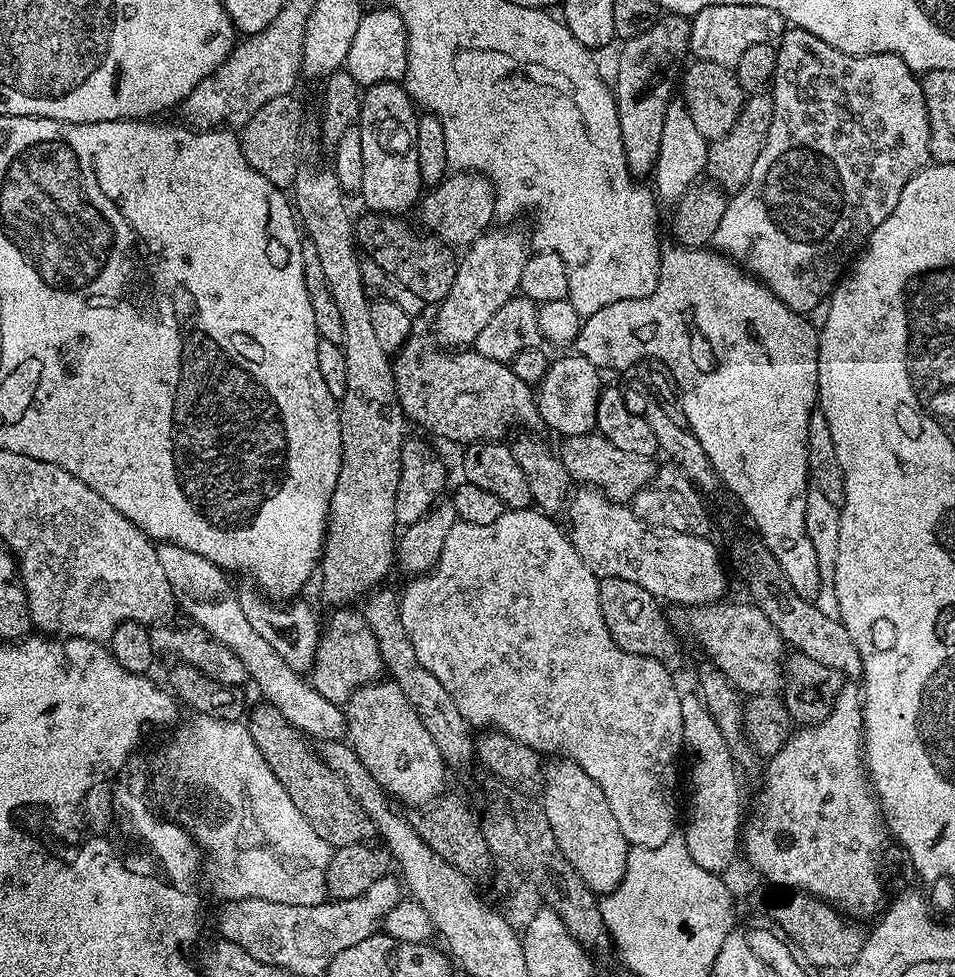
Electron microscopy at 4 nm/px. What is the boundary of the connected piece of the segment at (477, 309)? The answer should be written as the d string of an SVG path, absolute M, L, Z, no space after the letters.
M487 230L467 247L468 253L457 263L454 286L450 294L446 294L446 298L435 309L435 339L440 339L441 345L452 350L475 345L482 326L490 322L495 312L504 311L508 301L517 295L522 270L530 255L530 247L528 248L520 232Z

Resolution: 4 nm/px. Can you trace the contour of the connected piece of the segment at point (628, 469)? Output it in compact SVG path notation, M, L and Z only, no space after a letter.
M599 434L570 436L563 443L564 445L558 449L558 455L571 479L581 485L597 488L609 500L631 501L638 490L642 490L656 477L658 471L658 464L655 464L657 461L653 457L626 454L626 450L618 450L614 442Z

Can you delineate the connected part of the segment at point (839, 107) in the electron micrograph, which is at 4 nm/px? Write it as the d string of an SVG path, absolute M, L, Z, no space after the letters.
M789 27L787 31L784 37L783 35L779 37L780 44L778 43L776 48L776 73L772 75L770 85L774 118L770 122L770 134L766 138L766 146L762 146L762 154L758 154L754 170L750 170L750 182L746 182L746 186L729 199L726 214L722 214L718 230L714 230L711 247L722 257L743 269L747 275L765 284L787 308L808 314L836 287L846 265L857 255L858 249L872 235L872 231L882 226L882 222L886 222L886 218L894 214L894 206L898 206L898 198L902 198L902 186L906 186L912 175L929 163L928 111L924 105L923 85L912 69L906 66L906 62L902 62L902 58L894 54L869 56L846 54L801 28Z

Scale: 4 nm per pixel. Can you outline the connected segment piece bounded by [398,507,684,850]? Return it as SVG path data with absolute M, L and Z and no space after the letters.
M531 507L505 510L498 522L490 522L490 526L474 526L457 522L446 535L445 546L441 557L430 572L409 579L404 588L404 596L399 597L402 626L406 626L406 634L414 646L414 654L418 654L418 662L446 686L450 698L454 698L458 710L462 710L462 718L480 730L495 729L497 732L510 734L518 742L530 746L536 752L547 754L557 752L557 757L572 760L590 778L602 786L602 794L606 794L606 802L610 802L610 810L614 810L614 818L618 818L618 826L627 838L629 845L636 850L647 850L662 846L677 831L676 828L676 783L682 780L682 772L676 769L676 759L681 759L683 740L683 724L681 707L681 689L676 689L672 681L669 665L649 656L639 656L616 645L616 639L610 634L606 622L602 618L600 605L600 580L595 572L591 572L586 562L578 554L578 550L568 539L567 531L555 524L551 515L545 515Z

